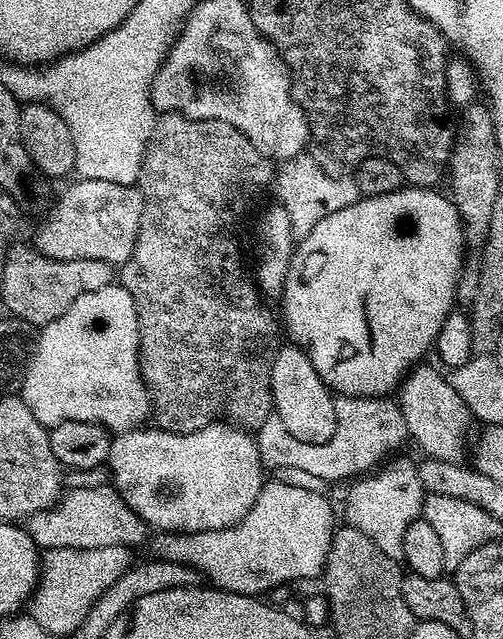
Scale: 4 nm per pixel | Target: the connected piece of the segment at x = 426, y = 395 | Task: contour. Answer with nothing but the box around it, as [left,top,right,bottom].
[395,363,475,463]

